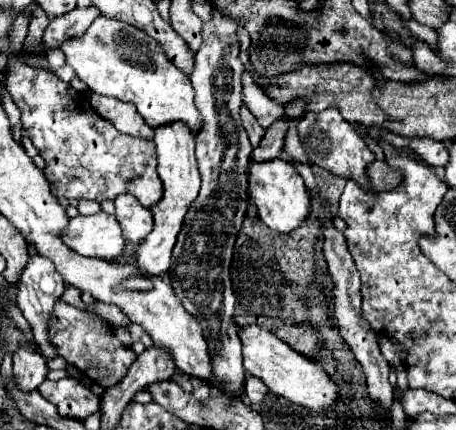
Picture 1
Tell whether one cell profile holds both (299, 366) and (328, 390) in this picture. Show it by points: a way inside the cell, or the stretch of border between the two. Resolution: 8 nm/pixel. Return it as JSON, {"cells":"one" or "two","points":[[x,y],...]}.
{"cells":"one","points":[[312,378]]}

